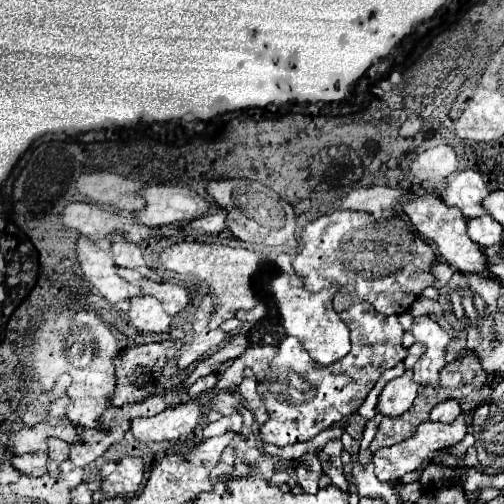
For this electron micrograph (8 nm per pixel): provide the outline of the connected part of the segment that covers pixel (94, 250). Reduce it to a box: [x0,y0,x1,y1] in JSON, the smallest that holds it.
[76,237,142,311]

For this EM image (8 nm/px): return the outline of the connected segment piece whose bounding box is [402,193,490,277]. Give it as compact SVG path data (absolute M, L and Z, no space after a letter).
M426 193L426 195L414 197L406 205L402 205L402 211L408 215L410 223L414 225L414 229L418 231L418 235L422 239L426 239L430 243L436 243L440 257L448 265L454 265L462 273L478 273L482 277L490 277L488 269L486 269L486 257L484 257L480 245L474 243L466 235L466 219L460 211L456 211L456 207L446 207L444 201L438 195Z

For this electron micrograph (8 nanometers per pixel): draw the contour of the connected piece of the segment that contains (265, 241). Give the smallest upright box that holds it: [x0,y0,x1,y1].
[206,179,298,249]

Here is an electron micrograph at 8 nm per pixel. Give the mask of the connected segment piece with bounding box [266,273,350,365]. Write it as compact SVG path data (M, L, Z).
M280 273L268 283L268 293L274 297L274 303L278 307L282 325L288 335L298 337L304 349L310 353L310 357L320 365L330 365L338 359L342 359L350 351L350 331L340 321L336 311L332 309L330 301L324 301L320 293L310 293L302 287L292 287L288 283L288 273Z

